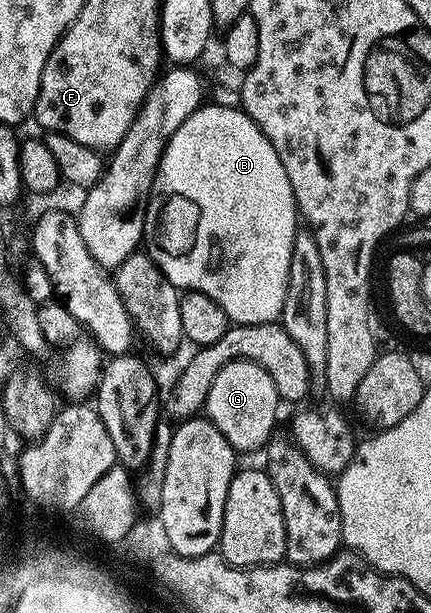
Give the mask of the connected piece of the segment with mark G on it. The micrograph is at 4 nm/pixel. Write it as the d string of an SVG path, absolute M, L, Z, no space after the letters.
M229 362L216 376L206 397L204 414L236 452L261 451L270 441L280 399L268 372L251 362Z

